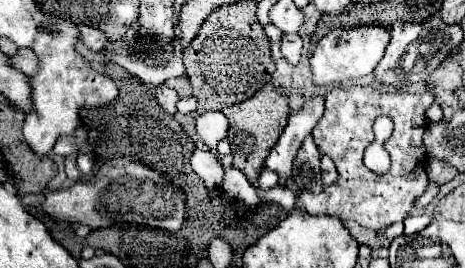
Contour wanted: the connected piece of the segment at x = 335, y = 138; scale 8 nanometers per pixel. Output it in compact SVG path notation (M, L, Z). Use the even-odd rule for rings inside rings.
M341 87L333 89L325 99L325 113L313 129L313 139L325 155L339 167L339 179L323 193L313 195L303 191L299 195L301 207L309 215L331 215L341 221L353 219L365 229L383 229L395 221L403 221L413 209L413 199L419 197L429 181L425 173L425 151L421 137L427 121L425 111L433 103L431 93L397 93L385 95L365 87ZM379 115L387 115L393 121L393 135L385 141L385 149L391 155L391 169L385 175L373 173L363 165L363 153L373 143L373 123Z

